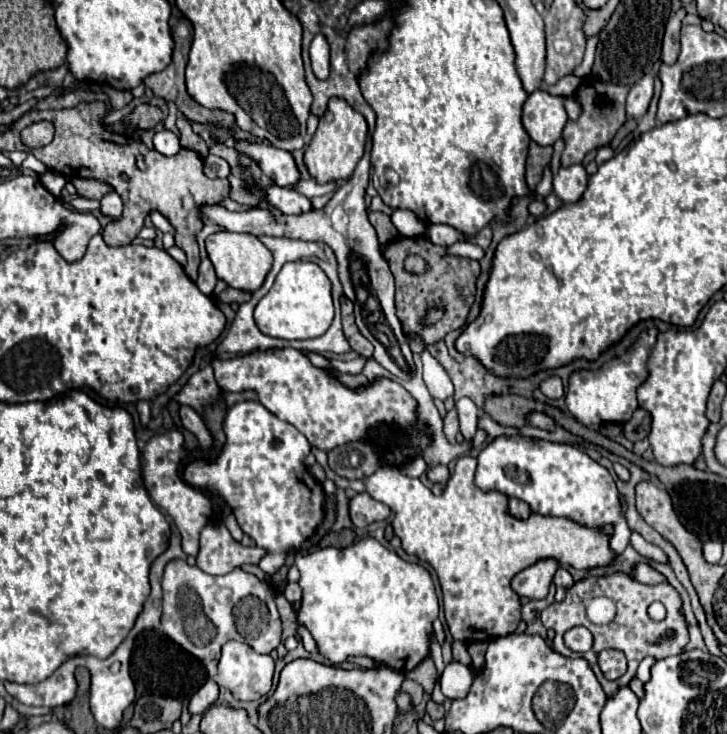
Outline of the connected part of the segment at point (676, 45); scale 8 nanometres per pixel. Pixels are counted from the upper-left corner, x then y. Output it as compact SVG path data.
M680 8L666 24L666 34L662 40L662 62L666 64L674 64L680 52L680 26L682 26L682 18L686 16L686 10Z

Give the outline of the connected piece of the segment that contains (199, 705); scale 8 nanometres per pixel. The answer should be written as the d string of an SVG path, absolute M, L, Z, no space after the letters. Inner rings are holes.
M206 682L190 700L190 714L204 714L214 702L218 700L218 684L216 682Z

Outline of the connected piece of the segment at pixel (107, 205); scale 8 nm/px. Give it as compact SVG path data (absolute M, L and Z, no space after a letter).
M114 190L104 194L100 204L102 204L102 208L100 208L102 214L106 214L110 218L120 218L122 216L122 200Z

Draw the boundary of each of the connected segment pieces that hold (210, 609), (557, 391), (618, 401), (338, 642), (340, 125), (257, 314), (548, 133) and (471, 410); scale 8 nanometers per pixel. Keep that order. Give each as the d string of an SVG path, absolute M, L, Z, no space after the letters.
M172 560L166 564L164 578L164 634L170 636L176 644L180 644L186 652L194 654L198 660L218 660L220 648L226 640L238 640L250 644L258 654L270 654L278 648L282 640L282 620L274 604L274 596L268 592L266 584L262 584L254 574L248 574L240 568L232 570L224 576L212 576L202 572L198 566L186 564L186 560Z
M550 376L544 382L540 382L540 390L546 398L556 400L556 398L562 396L562 380L558 376Z
M656 327L644 330L638 340L621 357L615 357L602 364L598 370L578 370L570 376L568 392L566 392L566 408L568 412L584 426L598 428L606 422L624 424L630 420L632 412L638 408L636 388L646 378L646 362L650 348L655 344L658 335Z
M364 538L364 540L358 540L356 544L340 550L340 548L322 548L318 552L312 552L312 554L296 554L296 568L300 570L300 588L302 588L302 606L300 606L300 612L298 612L298 622L304 624L310 634L314 636L316 640L316 646L318 646L318 652L328 658L332 664L342 664L346 662L350 656L368 656L380 664L386 664L388 668L396 670L396 672L410 672L414 670L424 658L428 658L430 654L430 636L432 636L432 622L438 618L438 612L440 612L440 604L438 604L438 596L436 596L436 588L434 588L434 580L430 576L430 572L416 564L416 562L408 562L408 560L402 560L396 552L388 550L386 546L382 546L378 540L374 538Z
M332 98L328 102L328 110L324 112L324 116L318 122L312 142L304 148L304 164L310 172L310 176L318 184L348 180L352 176L358 160L364 154L366 134L368 134L368 126L366 126L364 116L360 112L356 112L350 104L346 104L346 100Z
M298 260L298 262L284 264L274 280L272 290L258 302L254 310L254 320L256 326L266 336L274 336L274 338L308 340L308 338L322 336L334 320L332 286L328 276L314 262Z
M538 90L528 96L522 112L522 124L528 136L540 146L552 146L568 122L564 110L564 98L550 96L544 90Z
M458 398L456 400L456 412L458 412L458 420L460 420L460 432L464 434L466 442L472 440L472 436L476 434L476 404L470 398Z

